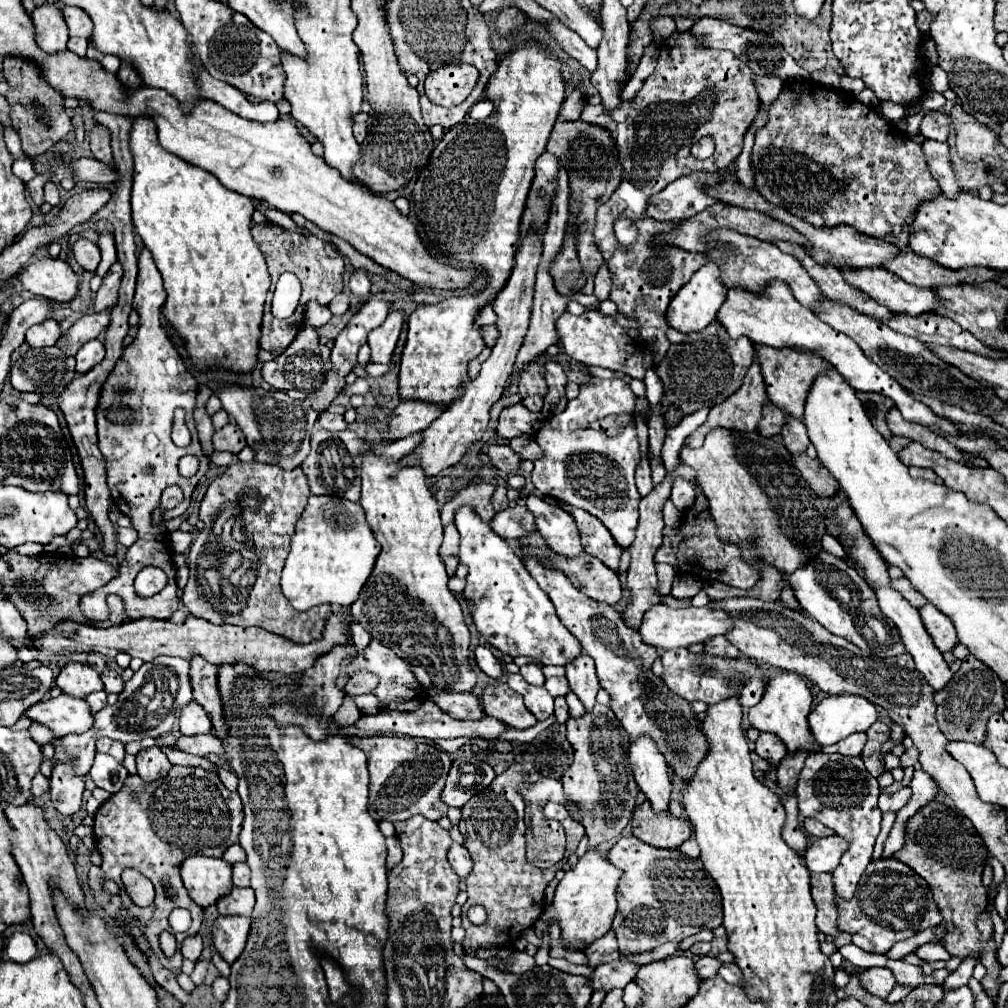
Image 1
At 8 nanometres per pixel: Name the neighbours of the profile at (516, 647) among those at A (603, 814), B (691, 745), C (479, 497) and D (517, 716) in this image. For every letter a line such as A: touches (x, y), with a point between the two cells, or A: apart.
A: apart
B: touches (549, 599)
C: touches (473, 510)
D: apart

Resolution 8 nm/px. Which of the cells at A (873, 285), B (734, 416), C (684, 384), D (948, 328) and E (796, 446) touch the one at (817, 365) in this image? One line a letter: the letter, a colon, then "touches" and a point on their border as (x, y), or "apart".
A: apart
B: touches (762, 379)
C: touches (754, 351)
D: apart
E: touches (795, 417)

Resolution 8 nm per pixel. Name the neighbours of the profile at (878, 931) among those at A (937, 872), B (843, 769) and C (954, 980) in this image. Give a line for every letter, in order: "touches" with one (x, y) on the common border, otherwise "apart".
A: touches (927, 886)
B: touches (856, 886)
C: apart

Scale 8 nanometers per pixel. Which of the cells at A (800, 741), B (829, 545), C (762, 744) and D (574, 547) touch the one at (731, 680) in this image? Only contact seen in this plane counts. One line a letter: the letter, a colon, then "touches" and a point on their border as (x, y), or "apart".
A: touches (762, 696)
B: apart
C: apart
D: apart

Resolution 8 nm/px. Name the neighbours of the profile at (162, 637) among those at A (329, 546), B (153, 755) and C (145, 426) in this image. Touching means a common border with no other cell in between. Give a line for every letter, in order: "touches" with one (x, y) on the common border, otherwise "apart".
A: touches (342, 607)
B: apart
C: touches (147, 616)

